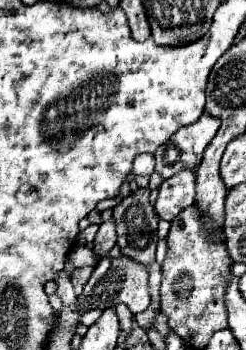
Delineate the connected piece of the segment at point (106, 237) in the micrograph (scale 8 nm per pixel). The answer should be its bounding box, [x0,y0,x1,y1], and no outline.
[94,219,116,257]

